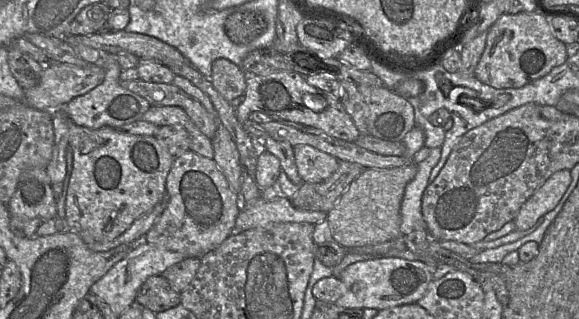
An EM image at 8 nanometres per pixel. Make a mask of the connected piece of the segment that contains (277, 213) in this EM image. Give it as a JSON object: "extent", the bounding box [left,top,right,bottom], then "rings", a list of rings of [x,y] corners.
{"extent":[234,196,326,233],"rings":[[[278,196],[273,200],[259,198],[253,205],[240,210],[234,226],[234,233],[241,233],[269,223],[307,222],[312,225],[326,219],[323,211],[308,211],[295,208],[291,200]]]}

